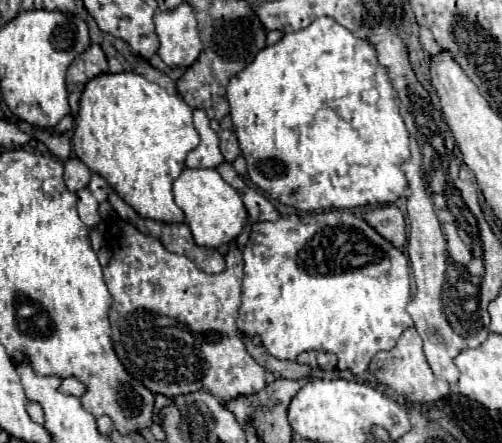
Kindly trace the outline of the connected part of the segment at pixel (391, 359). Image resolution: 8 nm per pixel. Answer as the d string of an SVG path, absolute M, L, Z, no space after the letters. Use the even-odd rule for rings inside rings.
M408 328L402 332L402 336L398 338L396 346L388 352L378 352L374 356L374 360L370 362L370 376L380 382L380 384L386 384L390 390L394 390L398 396L404 396L412 402L420 402L422 406L428 406L428 404L434 404L436 400L448 396L452 390L450 390L450 384L436 378L426 362L426 356L424 356L424 350L422 350L422 338L420 334L416 332L416 328Z

